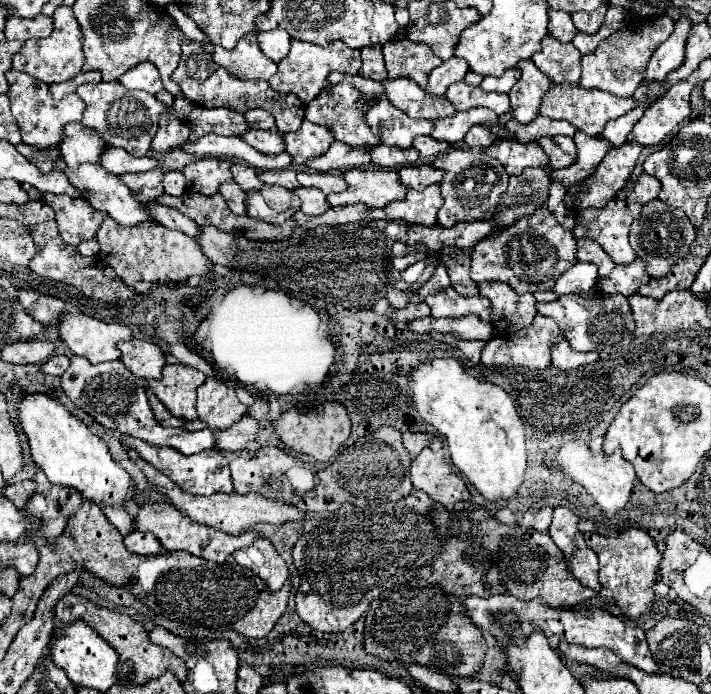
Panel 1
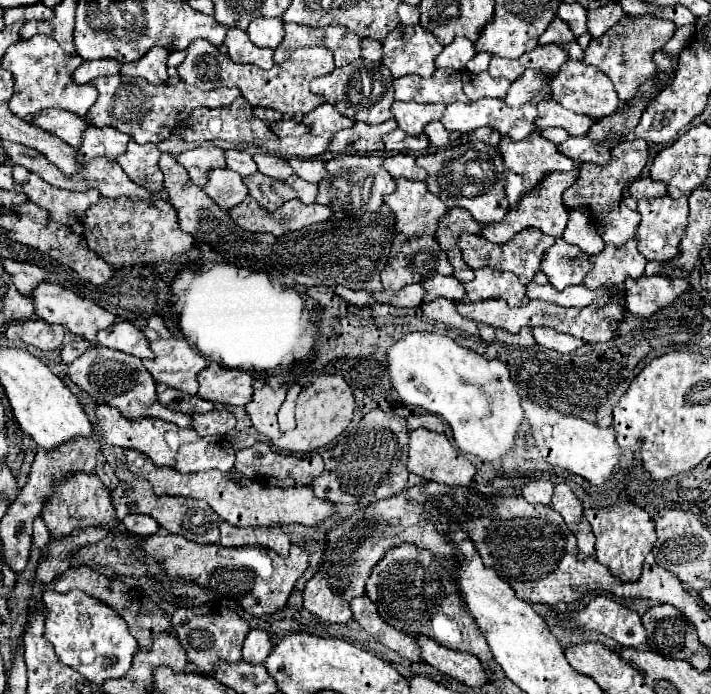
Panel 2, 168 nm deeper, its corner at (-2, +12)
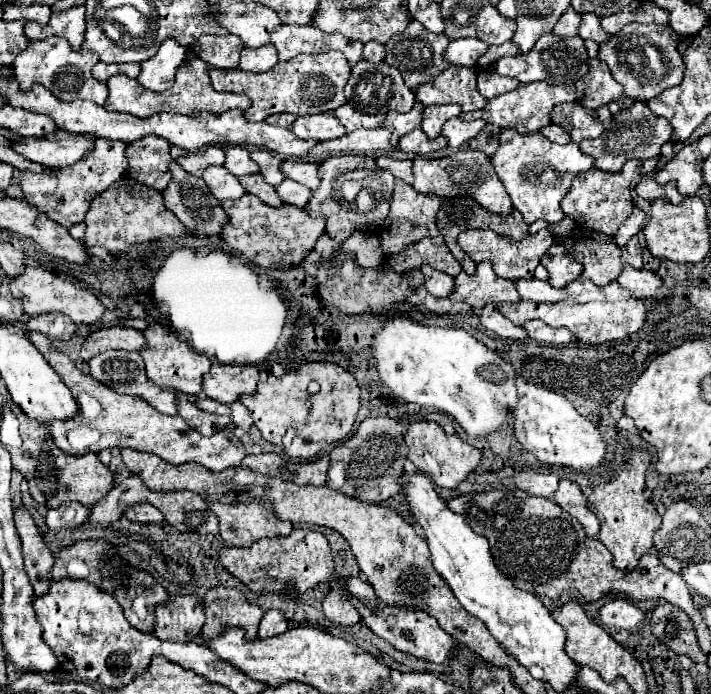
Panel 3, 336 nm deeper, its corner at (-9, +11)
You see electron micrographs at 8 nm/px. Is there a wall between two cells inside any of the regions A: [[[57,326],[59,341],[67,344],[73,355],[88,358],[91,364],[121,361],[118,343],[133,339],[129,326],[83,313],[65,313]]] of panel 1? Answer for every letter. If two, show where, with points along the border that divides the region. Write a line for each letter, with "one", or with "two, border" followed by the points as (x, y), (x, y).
A: one

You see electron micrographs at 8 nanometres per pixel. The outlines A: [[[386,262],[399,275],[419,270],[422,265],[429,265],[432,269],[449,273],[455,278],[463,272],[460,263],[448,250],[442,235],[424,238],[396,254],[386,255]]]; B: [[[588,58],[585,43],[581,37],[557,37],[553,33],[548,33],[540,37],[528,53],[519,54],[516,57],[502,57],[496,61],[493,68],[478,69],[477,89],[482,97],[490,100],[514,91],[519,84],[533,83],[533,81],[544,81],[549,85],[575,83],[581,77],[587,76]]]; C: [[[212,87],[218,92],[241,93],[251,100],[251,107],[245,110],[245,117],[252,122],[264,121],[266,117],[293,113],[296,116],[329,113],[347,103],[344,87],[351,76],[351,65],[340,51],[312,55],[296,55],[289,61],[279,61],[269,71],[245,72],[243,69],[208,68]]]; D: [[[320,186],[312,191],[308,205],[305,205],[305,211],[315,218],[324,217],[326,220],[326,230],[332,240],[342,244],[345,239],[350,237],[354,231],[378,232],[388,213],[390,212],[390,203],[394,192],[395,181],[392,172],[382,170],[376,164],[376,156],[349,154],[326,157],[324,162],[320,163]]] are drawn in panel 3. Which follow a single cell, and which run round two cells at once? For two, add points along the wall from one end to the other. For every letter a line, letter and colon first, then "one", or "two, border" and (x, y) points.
A: one
B: two, border (493, 67), (499, 74), (512, 76), (519, 83)
C: one
D: one

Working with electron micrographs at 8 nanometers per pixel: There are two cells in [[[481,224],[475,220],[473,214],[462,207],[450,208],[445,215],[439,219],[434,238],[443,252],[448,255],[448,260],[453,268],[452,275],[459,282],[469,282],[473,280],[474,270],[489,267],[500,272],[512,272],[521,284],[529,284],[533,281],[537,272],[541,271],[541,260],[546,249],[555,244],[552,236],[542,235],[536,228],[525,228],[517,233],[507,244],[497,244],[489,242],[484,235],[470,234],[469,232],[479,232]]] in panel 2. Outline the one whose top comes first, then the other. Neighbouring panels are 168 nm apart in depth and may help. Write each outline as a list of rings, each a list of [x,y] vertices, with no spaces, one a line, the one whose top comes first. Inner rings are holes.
[[[462,207],[450,208],[445,215],[439,219],[434,238],[443,252],[448,255],[448,260],[453,268],[452,275],[459,282],[469,282],[473,280],[474,270],[469,268],[463,261],[462,254],[458,248],[458,235],[463,232],[479,232],[481,224],[475,220],[473,214]]]
[[[525,228],[524,231],[517,233],[509,240],[507,244],[497,244],[489,242],[484,235],[470,234],[463,232],[458,235],[458,248],[462,254],[463,261],[473,270],[483,267],[494,268],[500,272],[512,272],[521,284],[529,284],[533,281],[537,272],[541,271],[541,260],[545,255],[546,249],[551,248],[555,244],[555,239],[552,236],[542,235],[542,232],[536,228]]]

